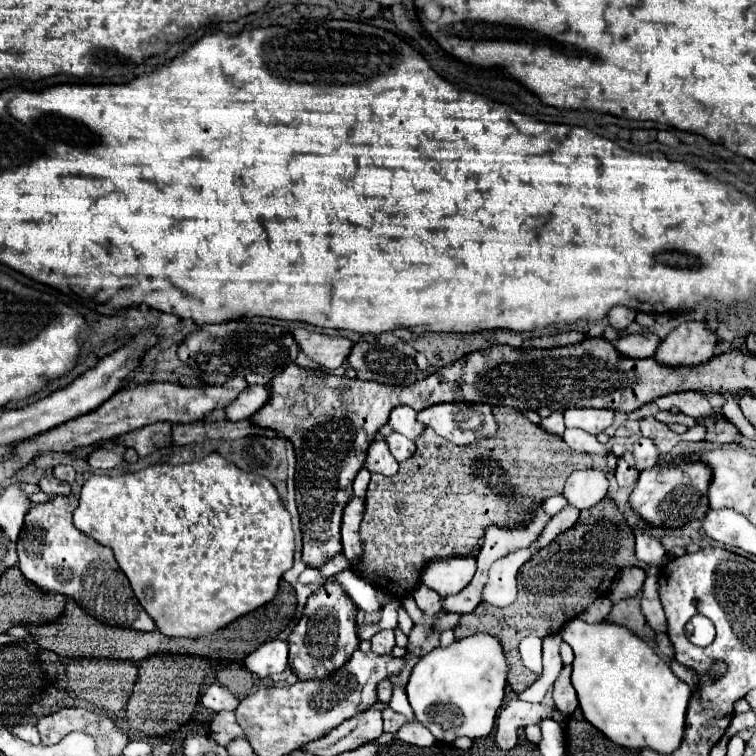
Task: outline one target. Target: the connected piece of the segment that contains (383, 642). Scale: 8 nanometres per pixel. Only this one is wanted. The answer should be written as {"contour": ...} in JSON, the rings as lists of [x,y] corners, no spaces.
{"contour":[[[381,630],[371,638],[371,650],[375,654],[391,654],[393,646],[395,646],[395,634],[393,630]]]}

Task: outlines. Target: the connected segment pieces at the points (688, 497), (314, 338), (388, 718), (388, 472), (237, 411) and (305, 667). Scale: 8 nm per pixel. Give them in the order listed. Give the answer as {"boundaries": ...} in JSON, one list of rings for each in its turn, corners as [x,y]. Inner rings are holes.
{"boundaries":[[[[681,462],[681,464],[657,464],[639,474],[637,486],[629,498],[631,508],[639,512],[649,524],[677,528],[689,520],[703,520],[709,510],[707,488],[711,484],[713,472],[703,462]]],[[[297,328],[293,332],[293,336],[295,336],[299,348],[311,360],[325,366],[327,370],[339,368],[347,360],[349,352],[353,348],[353,342],[347,340],[347,338],[317,334],[317,332],[309,332],[309,330],[303,330],[303,328]],[[343,350],[345,350],[345,354],[343,354]]],[[[391,708],[383,710],[383,730],[385,732],[397,732],[401,728],[401,724],[405,724],[405,716],[397,714]]],[[[381,438],[373,440],[369,450],[367,450],[367,458],[365,458],[365,468],[371,474],[383,474],[383,476],[393,476],[399,470],[399,462],[391,456],[389,448],[385,446],[385,442]]],[[[249,386],[241,396],[237,396],[237,402],[229,404],[225,408],[225,418],[227,420],[245,420],[251,418],[265,402],[269,400],[269,388],[267,386]]],[[[327,580],[317,592],[313,592],[305,604],[303,616],[289,634],[289,666],[299,676],[299,680],[309,678],[325,678],[341,668],[351,654],[359,648],[357,624],[355,624],[357,608],[353,600],[345,594],[337,580]]]]}

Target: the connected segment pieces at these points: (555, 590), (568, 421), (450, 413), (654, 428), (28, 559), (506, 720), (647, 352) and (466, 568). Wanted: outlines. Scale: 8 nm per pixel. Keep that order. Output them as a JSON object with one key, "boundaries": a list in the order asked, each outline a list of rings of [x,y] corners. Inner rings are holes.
{"boundaries":[[[[605,496],[597,506],[581,512],[579,522],[573,528],[559,534],[547,548],[521,566],[517,576],[519,596],[511,606],[493,608],[479,604],[471,614],[461,616],[461,622],[455,628],[455,638],[461,640],[479,632],[489,632],[499,638],[509,662],[509,686],[515,694],[519,694],[539,678],[523,666],[517,648],[519,642],[529,634],[545,638],[555,630],[561,630],[569,618],[575,618],[589,604],[593,604],[597,600],[597,570],[599,596],[605,596],[617,572],[625,566],[637,564],[639,560],[635,558],[635,536],[631,536],[631,526],[615,506],[615,500]],[[497,618],[513,618],[513,624],[503,624],[503,620]]],[[[569,408],[565,410],[565,426],[581,428],[593,436],[607,430],[613,424],[613,410],[597,408]]],[[[433,404],[417,412],[417,420],[453,444],[469,444],[497,434],[497,422],[489,404]]],[[[653,416],[641,420],[641,434],[647,436],[647,438],[651,438],[651,440],[657,444],[657,448],[659,448],[659,452],[661,452],[663,456],[669,454],[671,448],[677,446],[679,440],[681,440],[679,434],[671,432],[671,430],[667,428],[667,424],[657,422]]],[[[69,494],[55,496],[49,502],[31,506],[31,510],[25,514],[25,524],[17,540],[19,568],[23,576],[43,590],[71,596],[87,614],[103,624],[141,632],[155,630],[155,622],[141,608],[127,576],[117,566],[113,552],[73,526],[71,516],[77,504],[79,498]]],[[[511,700],[505,710],[501,710],[497,718],[497,732],[495,740],[501,750],[511,750],[517,744],[517,730],[525,728],[529,724],[539,724],[543,718],[549,718],[553,714],[553,708],[547,708],[545,704],[531,704],[521,700]]],[[[637,332],[623,336],[615,342],[617,350],[629,358],[649,358],[655,354],[661,338],[653,332]]],[[[445,558],[439,562],[429,562],[421,582],[433,588],[441,598],[461,592],[475,574],[475,558]]]]}

